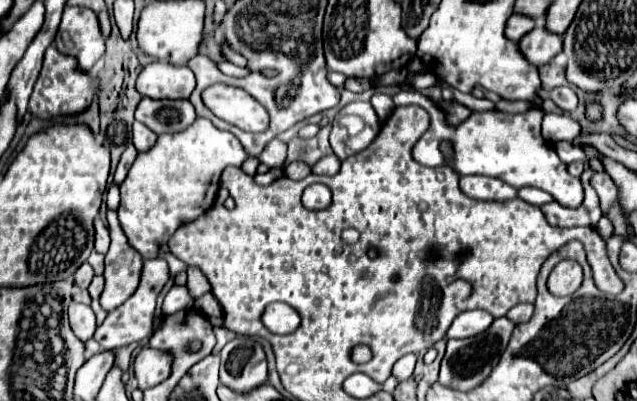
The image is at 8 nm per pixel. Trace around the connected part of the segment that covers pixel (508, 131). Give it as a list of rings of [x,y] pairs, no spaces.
[[[400,91],[393,96],[395,106],[417,105],[427,110],[431,118],[429,130],[421,136],[421,140],[413,148],[413,158],[429,168],[445,164],[445,156],[439,150],[441,140],[451,140],[455,148],[453,168],[459,174],[483,174],[499,178],[513,188],[523,186],[535,186],[545,192],[549,192],[561,206],[567,208],[579,208],[583,202],[583,184],[581,178],[569,176],[567,164],[559,160],[555,146],[541,136],[541,118],[543,112],[529,110],[525,114],[509,114],[509,112],[473,112],[467,120],[463,120],[457,126],[449,126],[443,118],[443,110],[437,106],[437,102],[425,98],[419,92]]]

